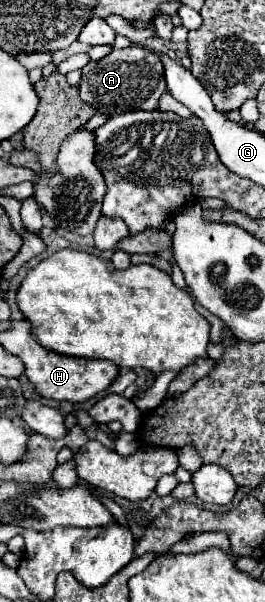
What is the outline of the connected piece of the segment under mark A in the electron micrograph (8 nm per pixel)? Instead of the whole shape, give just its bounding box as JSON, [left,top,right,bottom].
[79,44,165,116]

